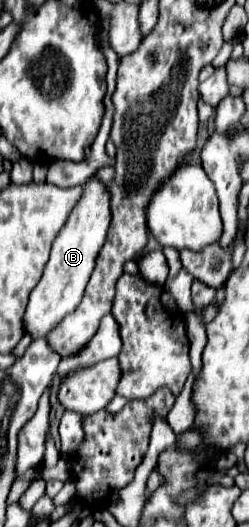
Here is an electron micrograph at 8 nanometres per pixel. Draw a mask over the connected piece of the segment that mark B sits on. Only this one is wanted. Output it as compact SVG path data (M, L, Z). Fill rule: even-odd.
M95 174L83 184L83 194L67 218L65 226L57 234L51 250L51 258L45 266L41 282L35 286L29 298L29 306L25 312L25 328L33 334L33 338L43 338L53 326L57 326L69 312L77 308L81 302L83 290L95 268L95 258L105 242L107 226L111 222L111 194L107 194L107 184L101 182Z

